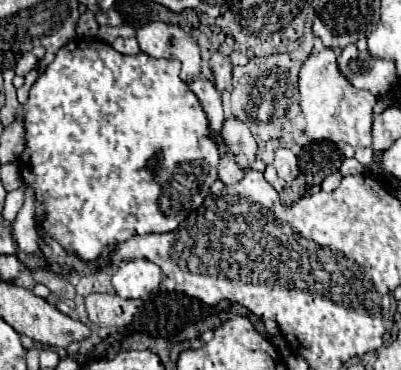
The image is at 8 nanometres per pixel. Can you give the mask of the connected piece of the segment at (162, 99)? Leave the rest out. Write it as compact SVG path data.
M74 39L68 45L64 45L56 59L46 67L46 71L36 79L36 83L30 89L30 97L26 103L26 149L20 155L20 173L24 183L28 183L36 193L36 223L40 229L44 229L50 237L54 237L66 251L76 251L82 259L94 261L102 255L104 247L112 243L126 241L134 235L148 235L148 233L170 233L174 231L194 209L202 205L202 201L208 197L210 185L218 181L218 165L224 157L220 149L220 139L214 137L208 117L198 101L198 97L190 91L188 83L180 79L180 61L174 59L154 59L146 53L138 55L122 55L116 49L112 49L108 43L102 41L80 41Z

